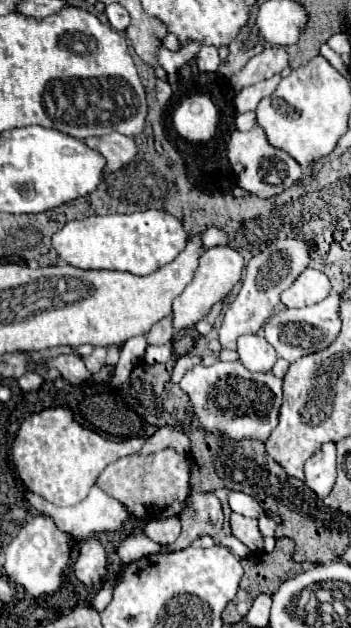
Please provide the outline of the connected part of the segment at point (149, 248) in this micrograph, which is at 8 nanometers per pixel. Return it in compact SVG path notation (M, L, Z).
M142 211L132 215L96 215L82 221L66 223L52 237L58 257L80 269L116 269L132 275L150 275L172 263L186 247L188 235L182 221L166 211Z

